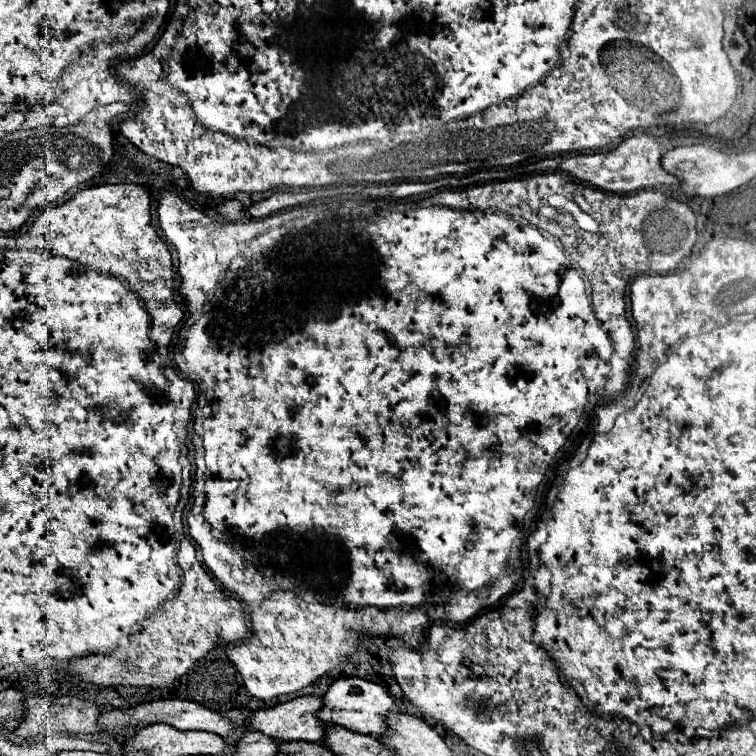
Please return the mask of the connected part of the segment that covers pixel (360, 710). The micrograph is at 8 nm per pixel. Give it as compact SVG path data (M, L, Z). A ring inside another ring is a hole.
M338 677L330 683L326 693L322 695L322 711L320 719L324 723L334 723L340 727L346 727L356 733L368 733L368 735L382 735L386 731L384 715L402 711L402 707L396 703L396 699L378 683L360 679L360 677Z

